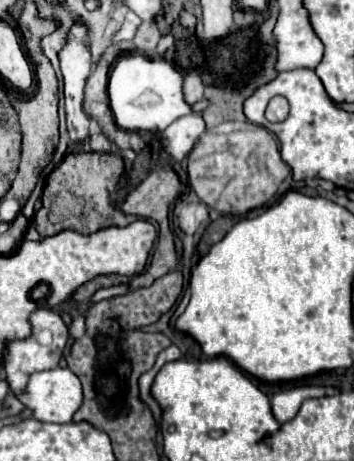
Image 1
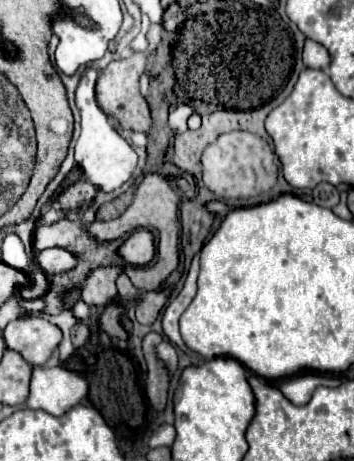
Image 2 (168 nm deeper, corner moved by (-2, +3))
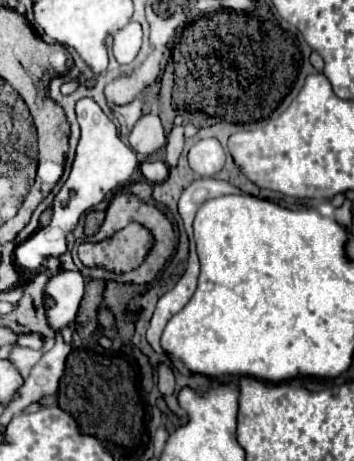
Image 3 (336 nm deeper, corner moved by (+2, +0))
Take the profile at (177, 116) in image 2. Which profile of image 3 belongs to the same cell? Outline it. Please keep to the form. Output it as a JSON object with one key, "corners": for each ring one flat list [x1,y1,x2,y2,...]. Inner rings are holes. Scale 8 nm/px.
{"corners":[[175,125,173,131,169,133,167,137,167,165,169,167,175,167,177,161,179,161,179,155,183,151,183,143,185,143,185,137,183,137,183,125]]}

